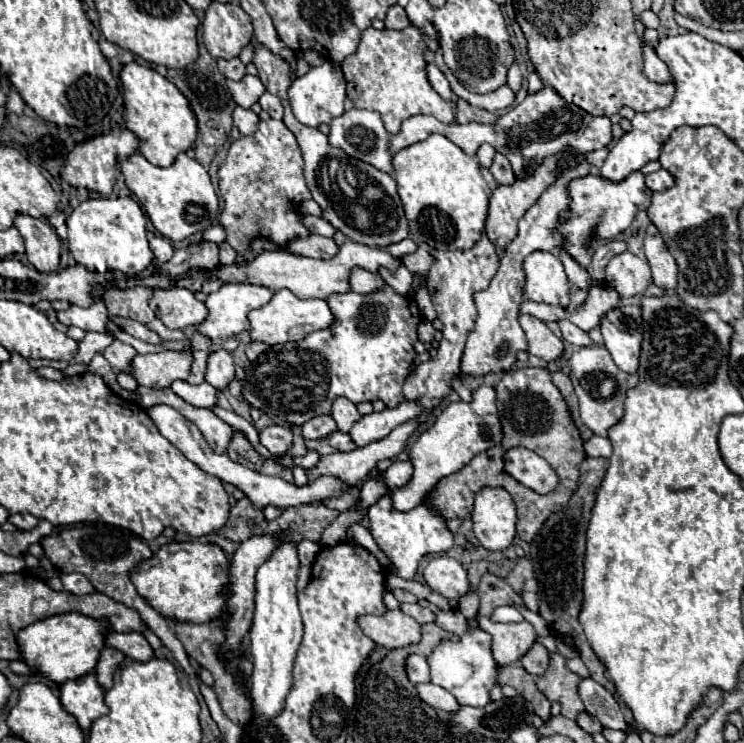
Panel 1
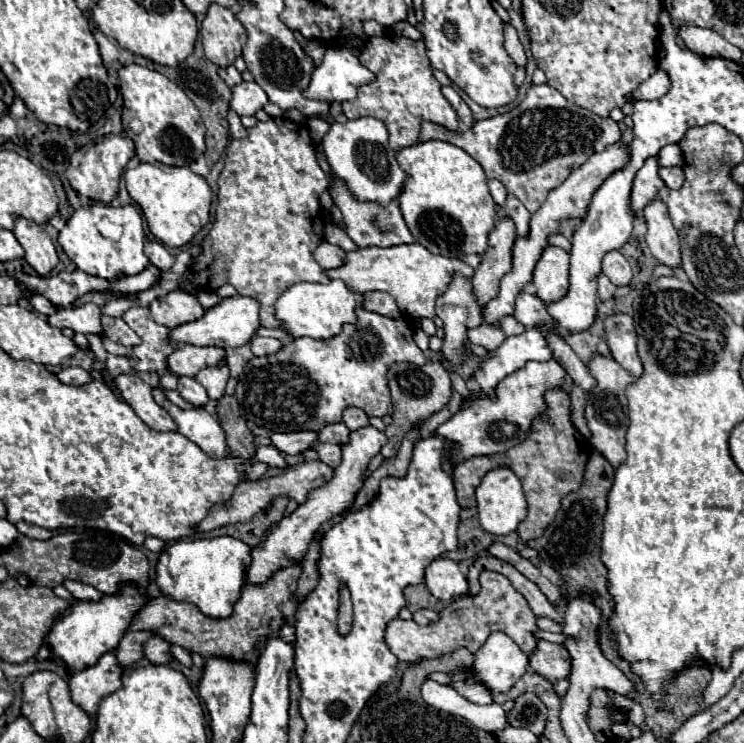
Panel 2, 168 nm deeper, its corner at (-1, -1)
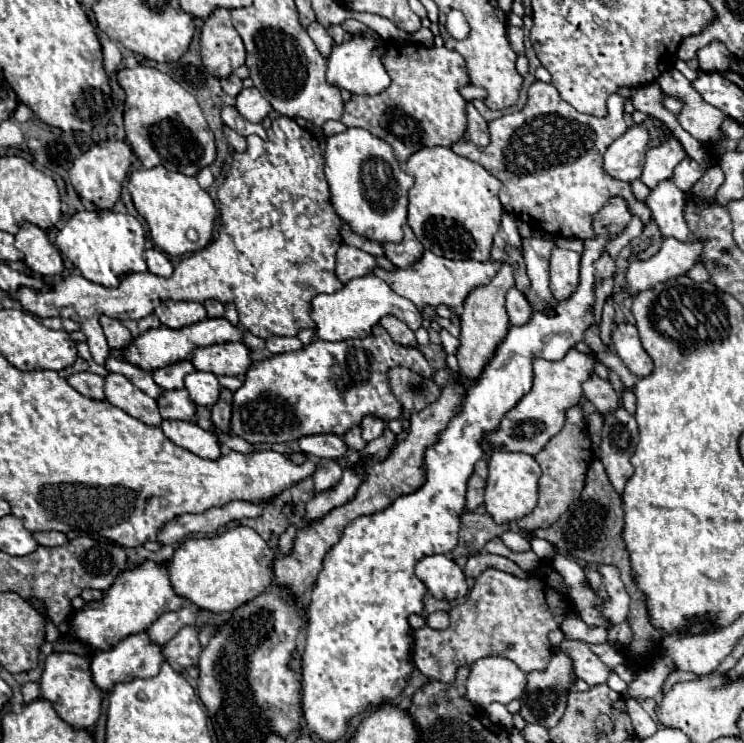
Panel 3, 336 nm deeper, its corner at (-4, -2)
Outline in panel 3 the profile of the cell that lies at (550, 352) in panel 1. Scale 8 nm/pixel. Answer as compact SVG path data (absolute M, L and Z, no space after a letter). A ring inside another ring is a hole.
M592 375L584 385L584 397L602 413L608 415L614 407L620 405L620 397L608 381L602 381L598 375Z

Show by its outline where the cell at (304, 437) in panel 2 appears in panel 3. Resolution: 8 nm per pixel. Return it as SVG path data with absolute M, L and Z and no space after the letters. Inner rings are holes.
M308 435L298 439L298 445L306 455L318 459L338 459L348 453L344 439L338 435Z

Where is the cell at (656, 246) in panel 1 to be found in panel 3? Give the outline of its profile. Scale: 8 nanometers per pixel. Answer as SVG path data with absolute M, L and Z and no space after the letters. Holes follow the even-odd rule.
M672 179L658 183L646 199L646 205L652 209L652 217L660 227L664 237L674 237L678 241L690 239L690 229L684 219L686 193L680 191Z

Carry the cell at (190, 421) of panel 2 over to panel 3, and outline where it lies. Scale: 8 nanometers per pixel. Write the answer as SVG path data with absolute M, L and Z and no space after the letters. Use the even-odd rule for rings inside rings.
M164 421L162 425L164 435L178 447L202 457L202 459L218 459L220 457L220 443L216 435L204 431L192 421Z

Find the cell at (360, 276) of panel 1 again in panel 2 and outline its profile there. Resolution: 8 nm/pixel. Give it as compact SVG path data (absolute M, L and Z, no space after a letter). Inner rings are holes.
M381 290L365 292L363 294L363 308L377 312L377 314L383 314L383 316L389 316L389 318L397 318L401 314L395 298L391 298L391 294L381 292Z

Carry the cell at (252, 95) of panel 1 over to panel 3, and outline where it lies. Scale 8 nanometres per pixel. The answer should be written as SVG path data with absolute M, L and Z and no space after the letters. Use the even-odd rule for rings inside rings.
M256 87L240 91L240 95L236 97L236 109L252 123L262 123L262 119L272 111L270 103L260 95Z

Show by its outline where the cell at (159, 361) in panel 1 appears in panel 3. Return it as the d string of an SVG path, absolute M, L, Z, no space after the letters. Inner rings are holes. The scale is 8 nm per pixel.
M222 343L200 347L192 355L192 363L198 371L210 371L214 375L244 375L252 365L250 349L238 343Z

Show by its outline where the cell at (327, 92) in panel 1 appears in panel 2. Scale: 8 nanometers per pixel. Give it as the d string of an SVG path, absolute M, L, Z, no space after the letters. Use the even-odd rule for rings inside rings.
M329 48L323 62L313 70L309 86L303 90L305 98L323 100L327 104L347 102L357 96L357 88L375 80L375 74L363 68L351 50Z

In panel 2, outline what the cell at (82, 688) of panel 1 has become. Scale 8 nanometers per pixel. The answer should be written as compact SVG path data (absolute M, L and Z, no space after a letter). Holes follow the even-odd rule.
M107 652L99 658L99 662L87 670L75 672L69 678L69 690L71 700L85 710L89 716L93 716L99 708L99 702L107 698L107 694L113 694L121 686L121 668L115 660L113 652Z

